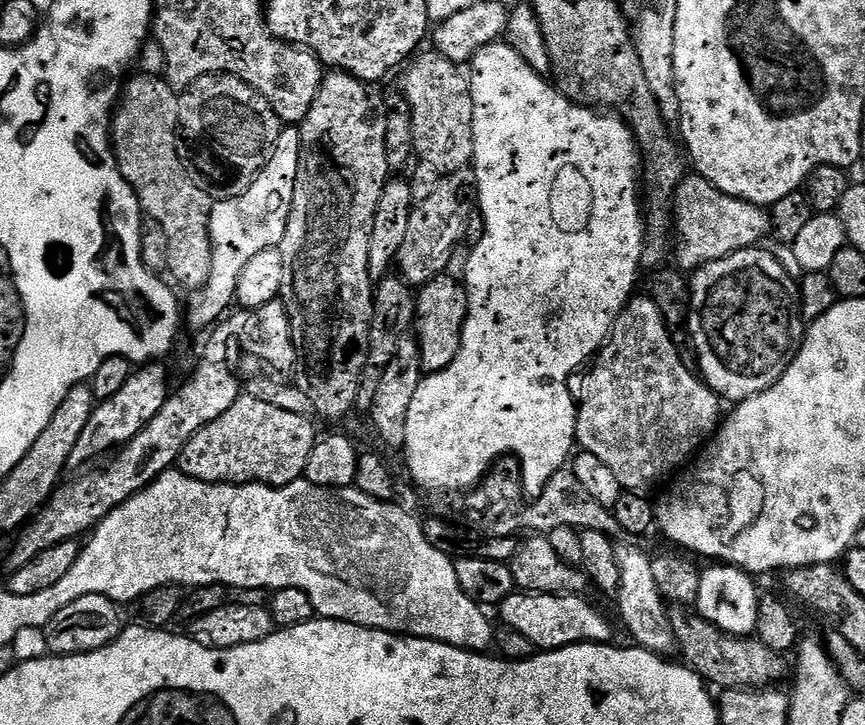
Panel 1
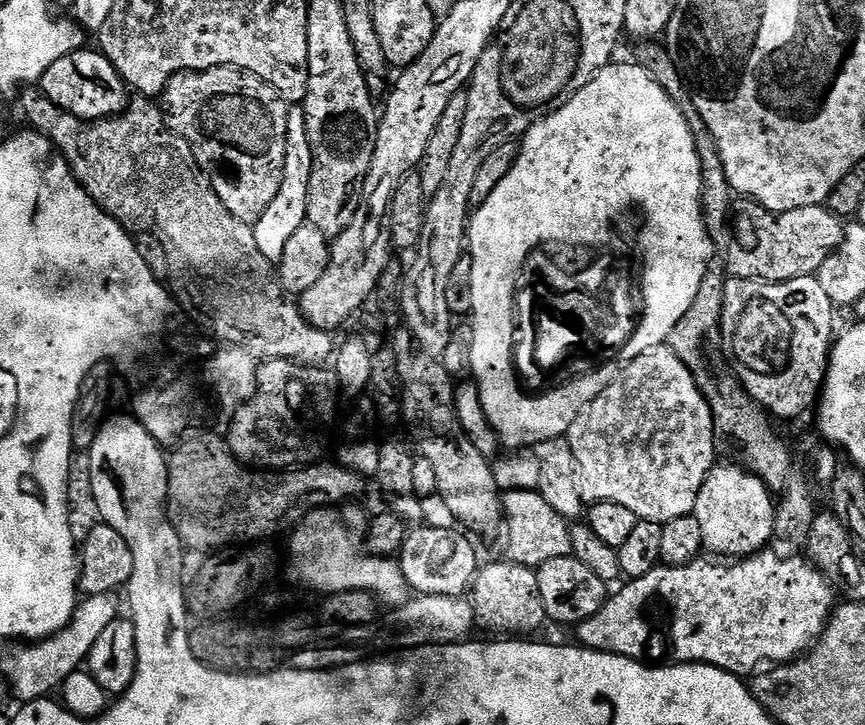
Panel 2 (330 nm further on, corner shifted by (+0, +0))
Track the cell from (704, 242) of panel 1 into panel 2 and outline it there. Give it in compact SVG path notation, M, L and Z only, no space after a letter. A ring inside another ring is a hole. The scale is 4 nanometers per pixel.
M755 202L745 203L745 208L735 213L734 235L730 241L732 249L728 252L726 268L738 280L768 280L772 284L781 284L794 278L815 276L822 262L838 250L844 241L845 221L835 216L827 206L806 206L802 210L771 212Z

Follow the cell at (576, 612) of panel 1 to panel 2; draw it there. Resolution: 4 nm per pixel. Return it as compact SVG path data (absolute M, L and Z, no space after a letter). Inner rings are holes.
M765 550L731 562L704 559L691 560L686 566L661 566L650 570L646 578L628 580L617 596L616 593L609 595L594 618L586 618L586 622L575 625L574 632L580 639L577 641L596 652L618 654L631 660L712 664L723 672L744 678L747 672L755 673L769 662L791 662L797 656L803 656L820 639L838 604L834 585L803 555L787 556Z

